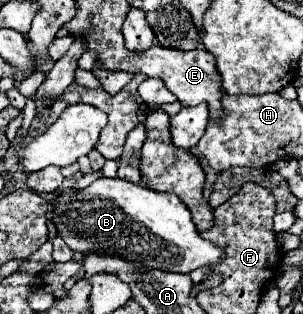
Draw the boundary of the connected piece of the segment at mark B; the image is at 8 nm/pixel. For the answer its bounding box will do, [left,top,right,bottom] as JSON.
[51,176,223,274]

